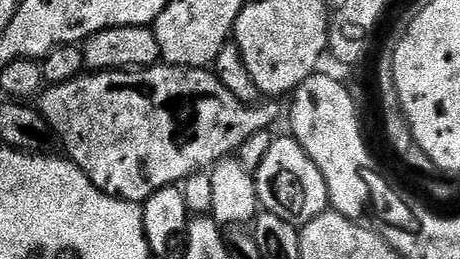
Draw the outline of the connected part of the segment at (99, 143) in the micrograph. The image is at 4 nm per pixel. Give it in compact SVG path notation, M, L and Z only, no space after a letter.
M154 65L152 67L142 67L140 69L122 69L120 71L95 71L92 73L82 73L76 75L71 81L66 83L54 83L46 86L39 96L39 110L41 115L51 125L54 135L57 136L60 146L66 147L68 158L79 169L83 169L85 176L92 181L103 193L107 193L116 199L125 199L128 203L144 204L159 189L184 184L190 175L208 172L217 166L222 159L228 159L237 153L248 138L254 137L260 130L270 130L277 118L282 118L283 107L277 101L261 101L256 105L245 103L242 99L237 99L219 81L212 70L200 67L171 67L168 65Z

